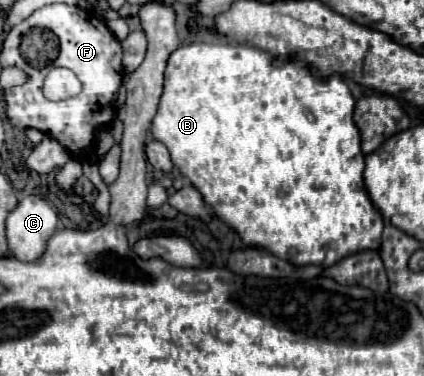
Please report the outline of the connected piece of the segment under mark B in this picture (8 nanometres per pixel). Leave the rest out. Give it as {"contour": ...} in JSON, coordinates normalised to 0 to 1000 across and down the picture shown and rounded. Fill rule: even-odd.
{"contour":[[[486,109],[486,114],[453,114],[420,125],[401,157],[387,194],[387,242],[373,279],[373,301],[358,322],[358,359],[363,370],[382,375],[406,418],[410,444],[443,471],[443,481],[476,513],[481,535],[500,551],[509,577],[528,588],[538,604],[547,604],[566,636],[580,652],[618,657],[646,673],[660,689],[689,689],[689,699],[703,705],[755,705],[755,710],[783,710],[802,689],[863,668],[863,662],[896,662],[896,630],[906,609],[906,582],[896,561],[882,551],[877,529],[868,524],[868,508],[858,497],[858,407],[849,391],[849,343],[840,338],[830,306],[835,306],[835,258],[821,231],[821,221],[802,199],[774,199],[774,210],[759,210],[741,199],[731,173],[712,162],[675,162],[665,173],[642,168],[642,146],[632,136],[618,136],[585,114],[538,114],[538,109]]]}

